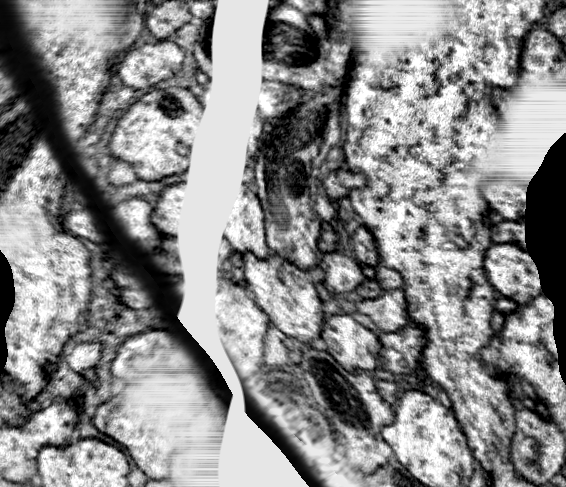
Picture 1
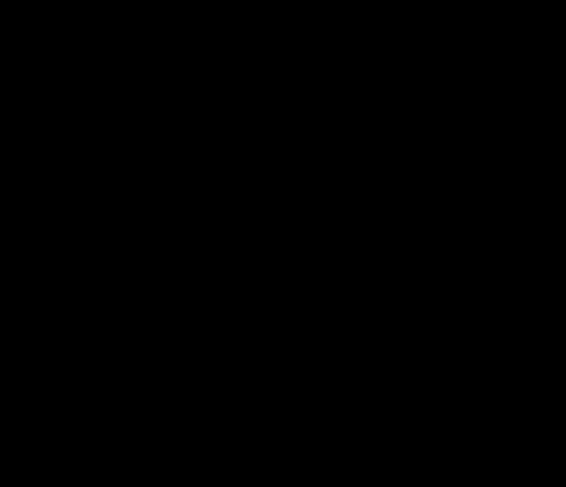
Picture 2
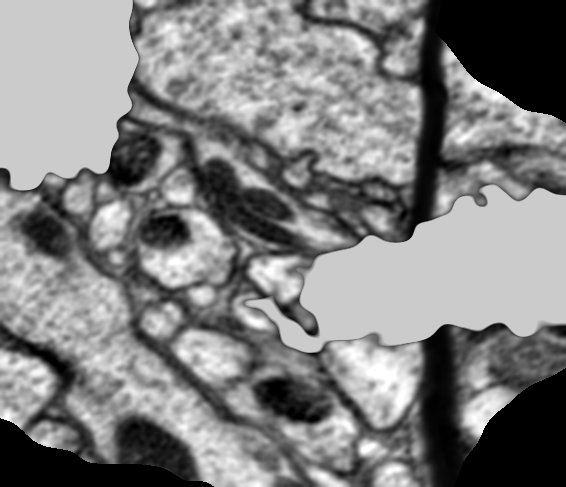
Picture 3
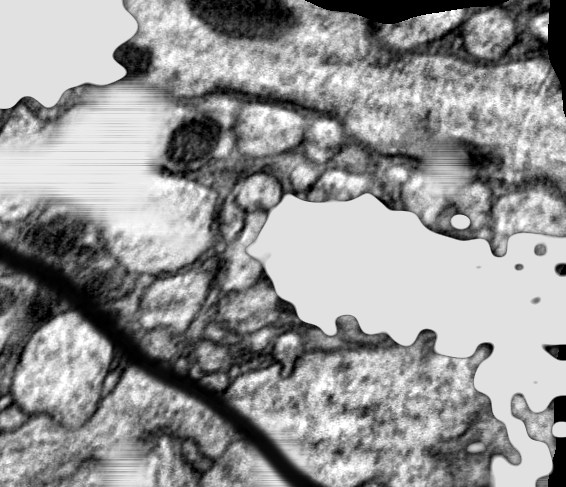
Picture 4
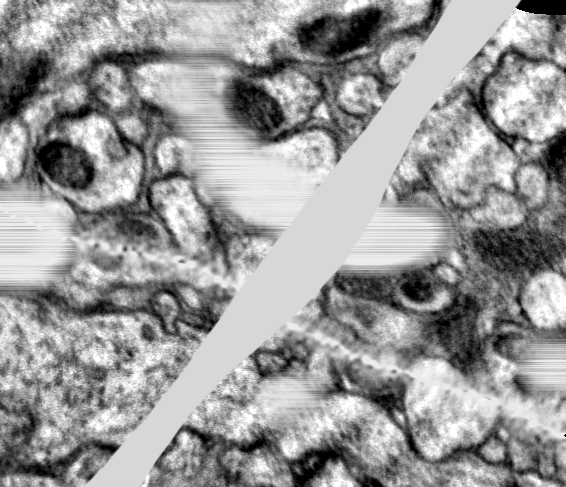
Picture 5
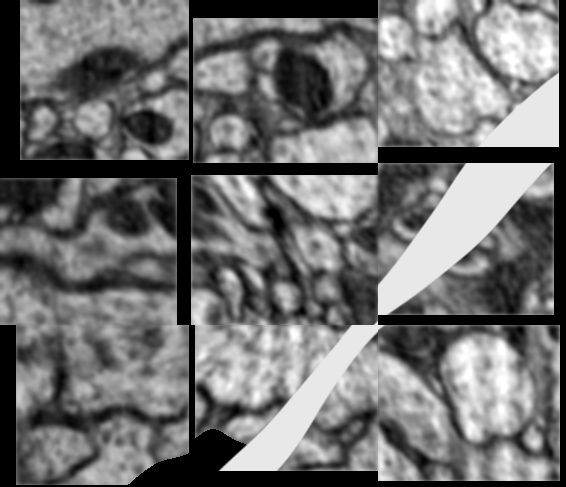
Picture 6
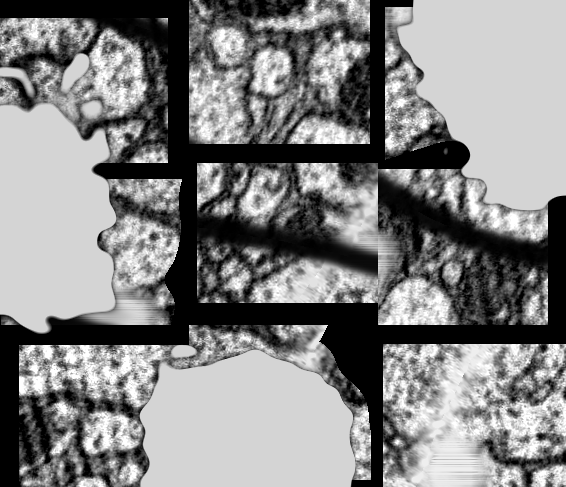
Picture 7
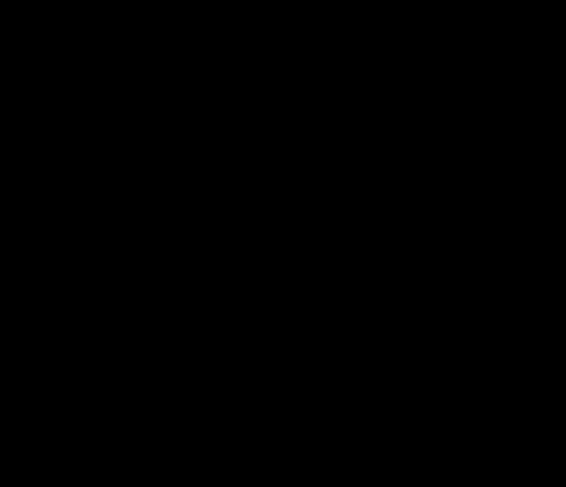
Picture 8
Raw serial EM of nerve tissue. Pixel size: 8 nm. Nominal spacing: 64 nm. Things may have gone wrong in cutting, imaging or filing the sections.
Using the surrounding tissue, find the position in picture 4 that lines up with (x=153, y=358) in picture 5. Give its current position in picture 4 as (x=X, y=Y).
(x=306, y=405)

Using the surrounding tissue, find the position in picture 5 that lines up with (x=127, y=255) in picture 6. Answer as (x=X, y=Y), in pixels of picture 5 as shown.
(x=104, y=286)

